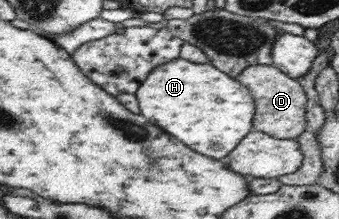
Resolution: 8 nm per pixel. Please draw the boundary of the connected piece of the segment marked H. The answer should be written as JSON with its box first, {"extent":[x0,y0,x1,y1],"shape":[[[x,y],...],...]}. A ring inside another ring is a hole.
{"extent":[135,58,254,159],"shape":[[[178,58],[153,69],[135,96],[140,113],[150,123],[178,137],[190,149],[220,159],[253,129],[254,98],[248,88],[234,79],[209,62],[199,64]]]}

